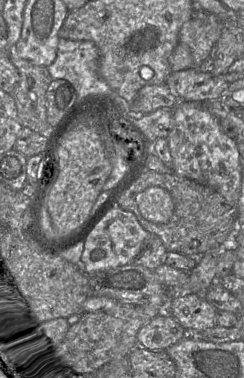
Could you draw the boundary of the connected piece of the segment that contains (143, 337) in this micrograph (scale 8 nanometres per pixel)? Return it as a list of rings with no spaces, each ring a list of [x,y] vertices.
[[[164,312],[138,331],[137,344],[151,351],[166,351],[184,337],[186,330],[172,315]]]

